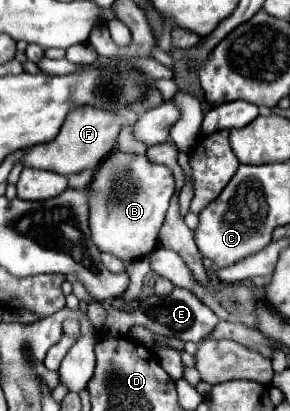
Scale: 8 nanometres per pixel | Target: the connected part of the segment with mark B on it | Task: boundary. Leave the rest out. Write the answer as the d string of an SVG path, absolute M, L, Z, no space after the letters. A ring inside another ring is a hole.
M114 150L98 168L90 188L94 192L90 200L90 232L92 242L100 248L100 252L108 252L128 264L158 246L158 232L176 188L168 166L152 164L146 156ZM120 174L132 176L126 176L128 180L120 180Z

